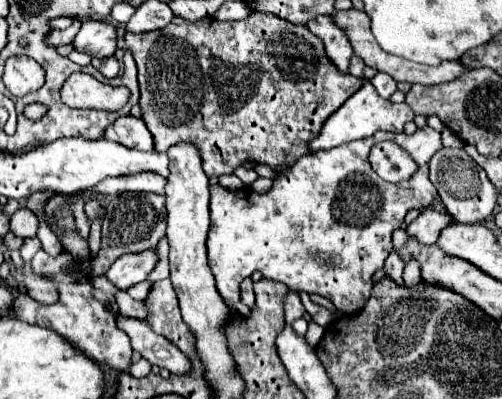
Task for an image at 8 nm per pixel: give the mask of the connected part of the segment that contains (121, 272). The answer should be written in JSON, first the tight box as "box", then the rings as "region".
{"box":[107,250,157,290],"region":[[[143,250],[137,254],[125,254],[113,262],[113,266],[107,270],[107,278],[121,290],[127,290],[133,284],[139,284],[147,280],[149,272],[157,264],[157,252],[155,250]]]}

